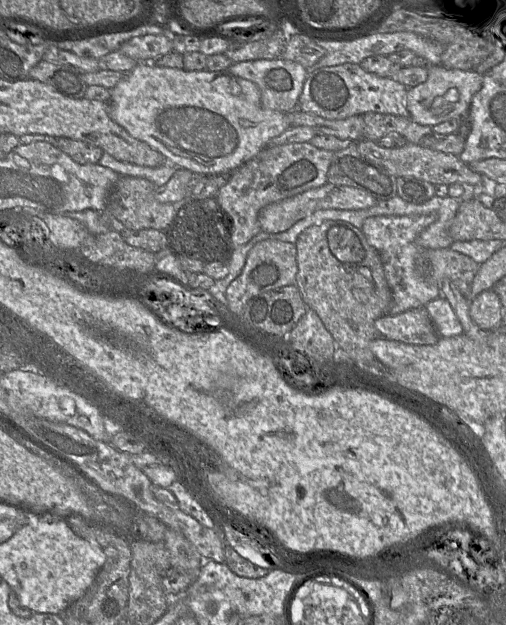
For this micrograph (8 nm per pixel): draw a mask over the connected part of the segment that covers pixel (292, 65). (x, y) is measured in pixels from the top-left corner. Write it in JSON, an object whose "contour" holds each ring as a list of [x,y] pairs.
{"contour":[[[278,57],[233,63],[228,70],[233,75],[257,85],[260,90],[260,101],[263,108],[283,113],[289,113],[298,108],[298,100],[307,77],[306,68],[299,63]]]}

